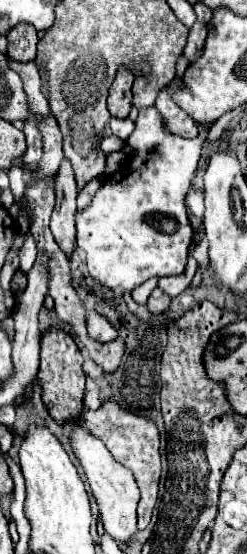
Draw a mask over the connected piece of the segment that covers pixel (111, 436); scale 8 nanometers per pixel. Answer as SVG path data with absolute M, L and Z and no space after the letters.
M104 402L98 410L88 412L84 418L84 426L96 436L100 438L106 448L110 450L110 454L116 458L116 462L120 462L122 466L130 468L138 488L140 488L140 502L138 502L138 528L144 530L150 522L152 510L156 506L156 498L158 498L158 480L160 480L160 436L158 430L154 426L154 422L146 420L144 416L138 416L126 408L122 408L120 404L114 402Z

